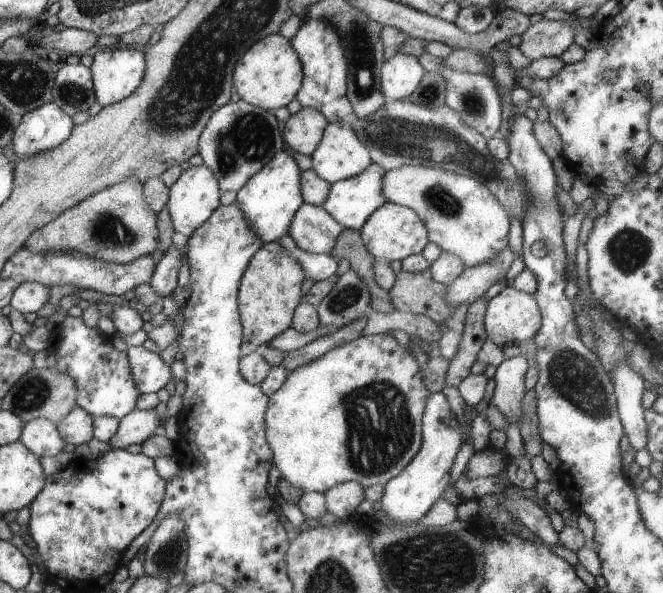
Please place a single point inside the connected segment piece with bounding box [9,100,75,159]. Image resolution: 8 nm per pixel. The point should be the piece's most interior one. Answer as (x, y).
(43, 128)

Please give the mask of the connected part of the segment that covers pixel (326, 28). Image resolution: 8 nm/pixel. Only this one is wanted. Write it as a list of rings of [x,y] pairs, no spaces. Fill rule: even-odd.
[[[307,17],[290,41],[303,66],[303,81],[295,99],[303,107],[319,110],[329,123],[353,116],[347,95],[348,61],[338,31],[326,19]]]

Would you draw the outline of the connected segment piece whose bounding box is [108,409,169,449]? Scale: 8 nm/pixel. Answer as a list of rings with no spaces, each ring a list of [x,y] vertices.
[[[134,409],[120,419],[118,430],[108,443],[113,449],[126,449],[131,444],[143,445],[150,437],[158,435],[156,432],[164,427],[167,418],[167,414],[165,418],[158,416],[156,409]]]

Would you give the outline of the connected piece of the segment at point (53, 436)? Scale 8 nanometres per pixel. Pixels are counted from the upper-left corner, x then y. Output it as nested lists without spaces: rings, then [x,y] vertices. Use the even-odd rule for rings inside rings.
[[[38,417],[25,423],[19,440],[39,457],[57,455],[63,450],[66,443],[60,436],[57,423],[44,417]]]

